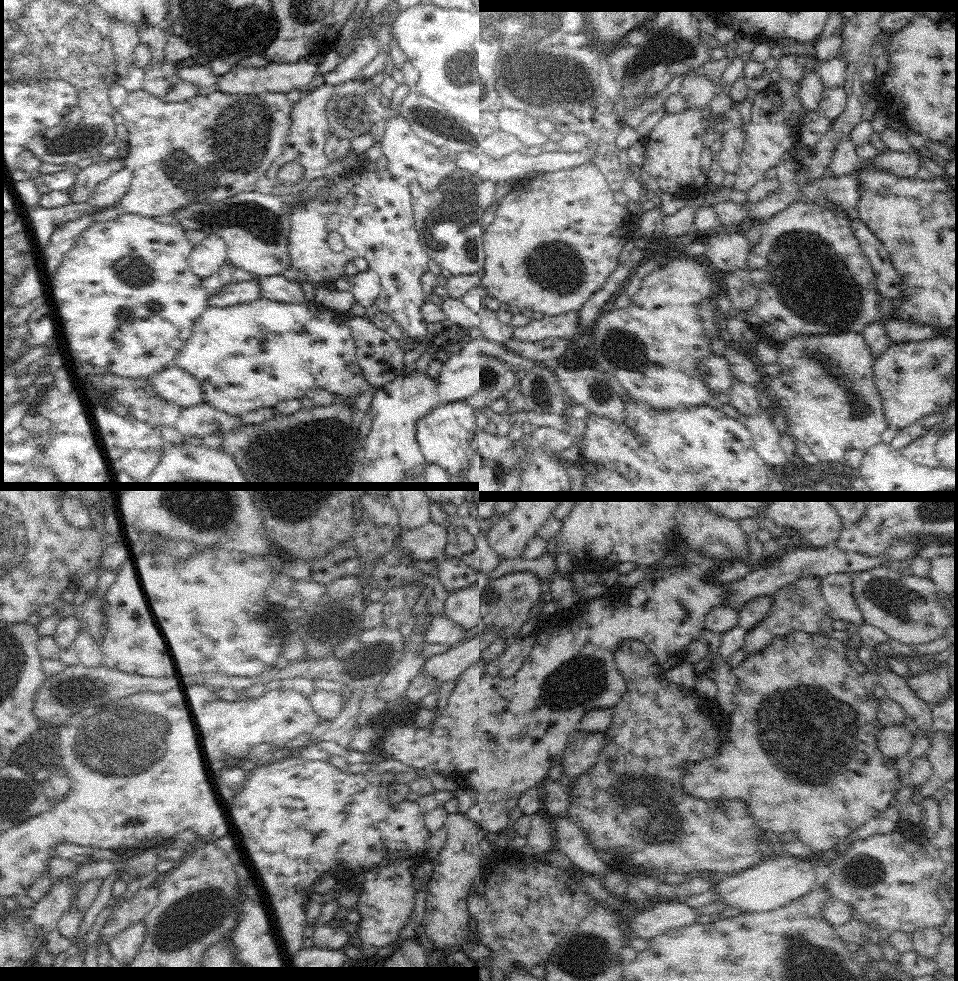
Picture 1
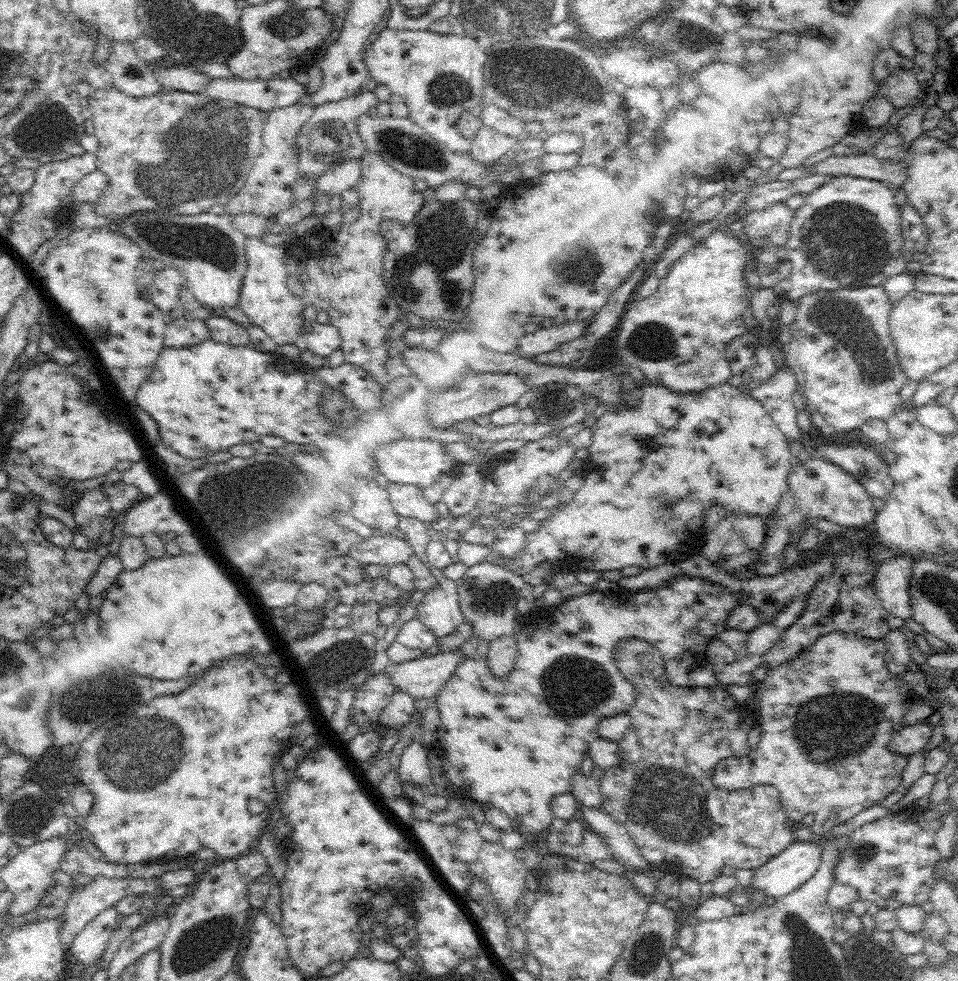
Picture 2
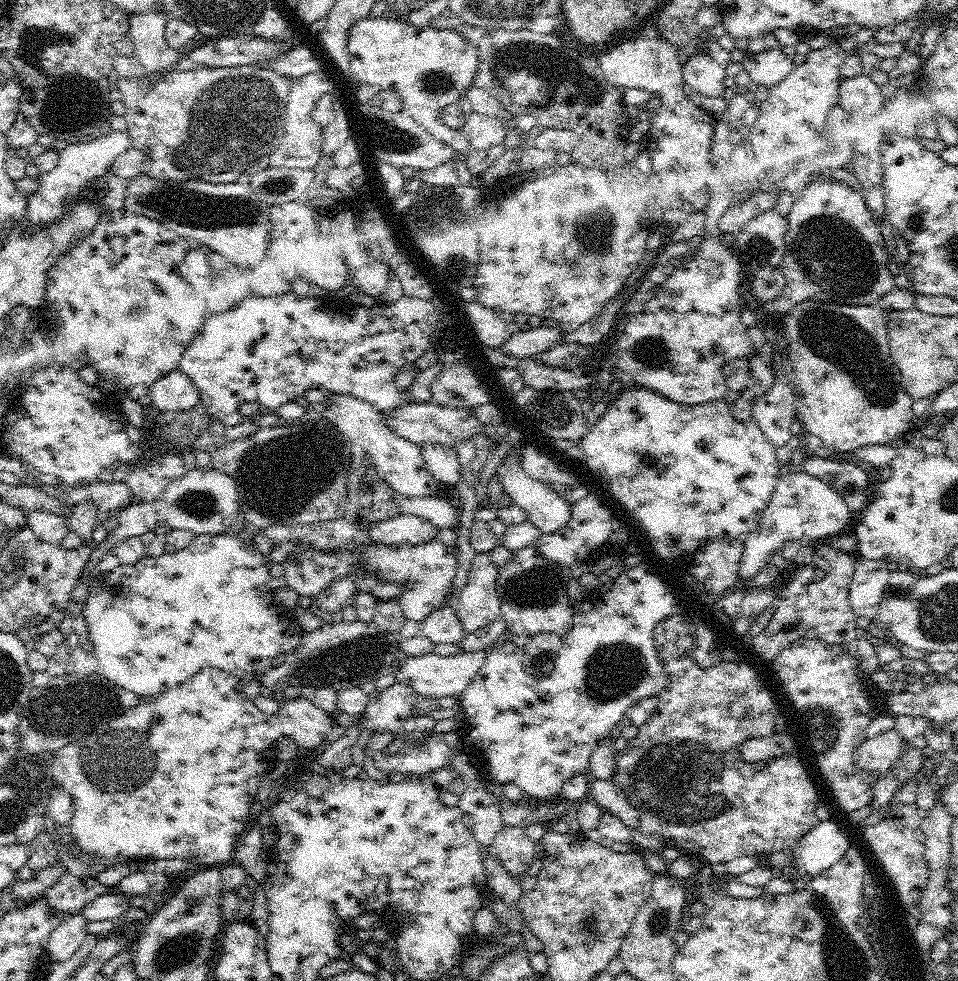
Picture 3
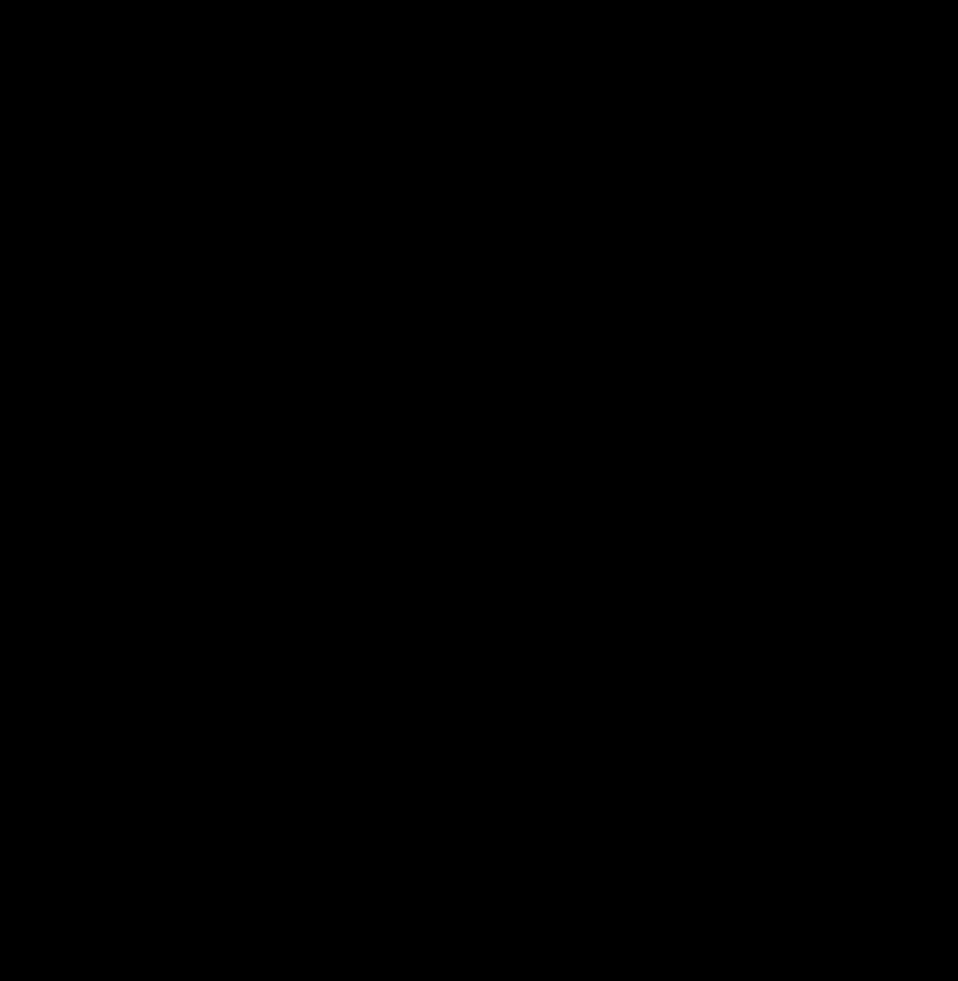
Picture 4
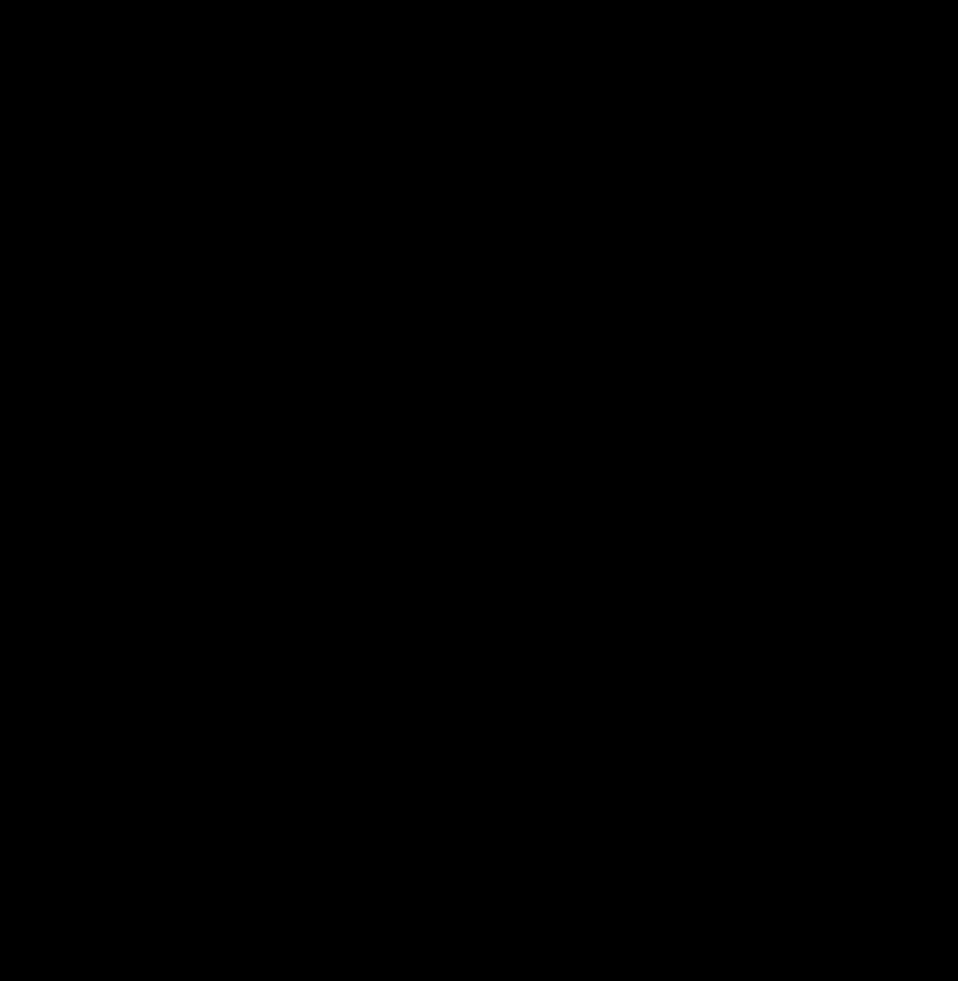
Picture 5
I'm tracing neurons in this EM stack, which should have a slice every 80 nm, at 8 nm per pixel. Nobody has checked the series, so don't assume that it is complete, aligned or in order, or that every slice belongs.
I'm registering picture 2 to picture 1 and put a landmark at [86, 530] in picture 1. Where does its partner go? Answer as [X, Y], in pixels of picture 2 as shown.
[81, 552]

